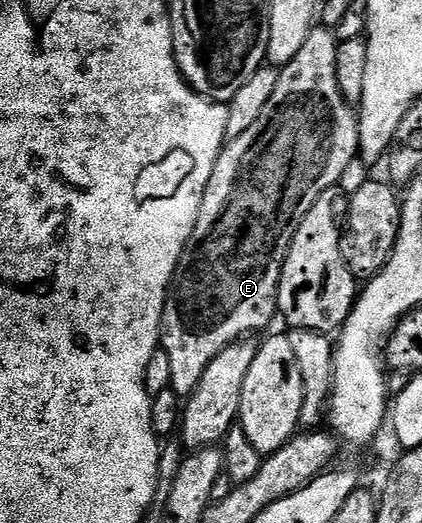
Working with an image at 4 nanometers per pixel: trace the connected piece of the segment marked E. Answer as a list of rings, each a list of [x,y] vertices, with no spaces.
[[[314,28],[311,36],[307,36],[303,48],[299,48],[295,60],[291,60],[286,66],[280,67],[279,84],[275,88],[271,100],[267,100],[267,108],[263,108],[259,120],[255,120],[255,124],[251,124],[251,128],[247,128],[247,132],[243,132],[243,136],[229,138],[221,155],[217,157],[217,163],[213,166],[211,180],[207,184],[203,196],[203,204],[195,211],[197,223],[191,232],[189,241],[185,243],[185,255],[182,256],[180,264],[177,265],[177,273],[173,275],[173,284],[169,287],[169,297],[165,300],[165,311],[161,317],[159,346],[160,349],[167,352],[167,360],[171,363],[171,388],[182,400],[188,399],[189,395],[195,392],[199,380],[203,380],[203,372],[207,372],[207,364],[211,364],[211,360],[215,360],[215,356],[219,356],[219,352],[223,352],[223,348],[227,348],[232,342],[240,342],[246,336],[252,335],[249,334],[252,330],[266,329],[265,331],[268,331],[270,329],[268,326],[272,324],[273,317],[276,319],[279,314],[277,289],[281,279],[281,269],[285,263],[285,257],[289,254],[291,240],[295,236],[301,215],[311,212],[315,200],[319,200],[319,196],[323,192],[334,189],[340,183],[337,181],[344,176],[345,169],[352,164],[353,158],[355,162],[358,157],[359,124],[357,120],[359,114],[341,95],[339,80],[337,79],[338,45],[339,39],[332,29]]]

